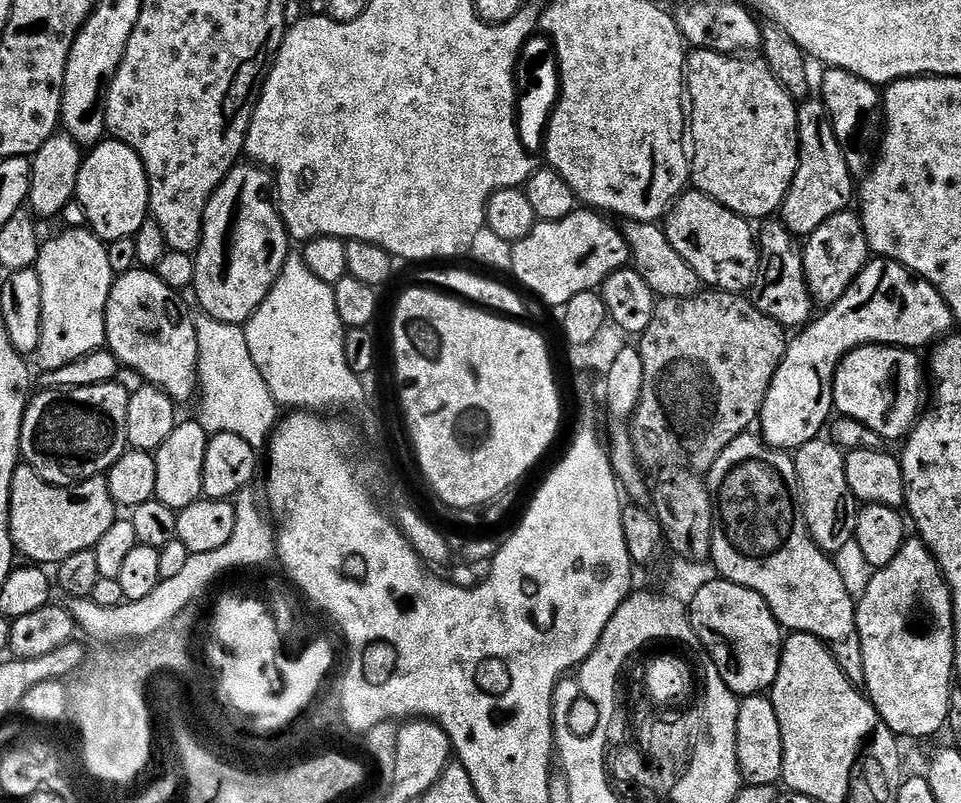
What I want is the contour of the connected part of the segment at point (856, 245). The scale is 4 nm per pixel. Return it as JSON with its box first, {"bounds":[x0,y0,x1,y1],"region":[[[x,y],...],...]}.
{"bounds":[802,210,870,306],"region":[[[841,210],[826,218],[809,234],[802,244],[804,277],[808,283],[808,293],[817,305],[827,306],[852,284],[852,279],[863,270],[870,256],[868,239],[859,215],[855,211]]]}

